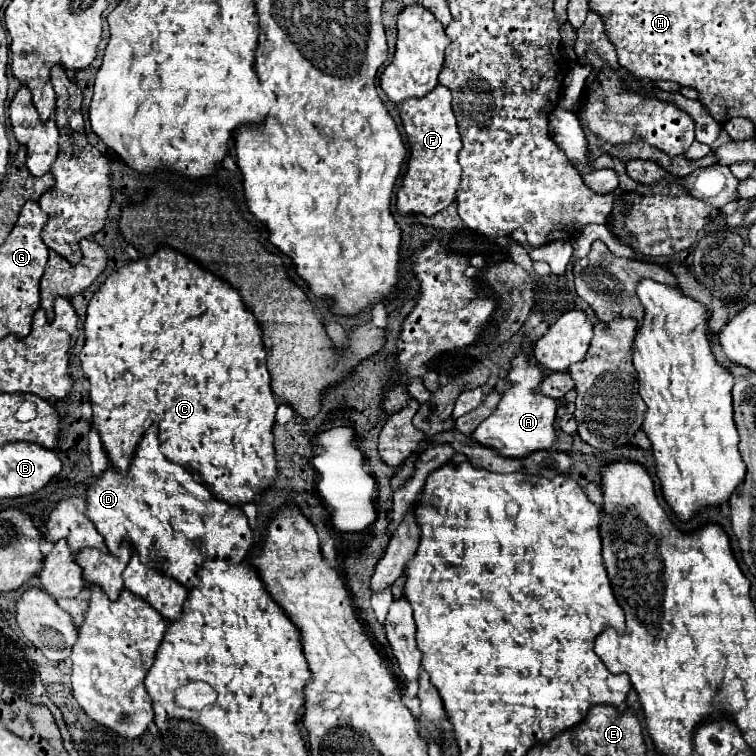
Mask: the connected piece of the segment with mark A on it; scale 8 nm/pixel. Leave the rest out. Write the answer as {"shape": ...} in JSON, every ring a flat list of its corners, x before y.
{"shape":[[522,352,512,360,512,368,508,370,508,380,512,382,512,388,502,394,498,408,470,434,470,438,484,444,486,448,492,448,500,456,510,456,510,458,524,458,536,450,552,448,558,442,558,434,554,428,558,406,554,398,534,392,534,388,538,388,542,380,540,366,534,364,526,352]]}

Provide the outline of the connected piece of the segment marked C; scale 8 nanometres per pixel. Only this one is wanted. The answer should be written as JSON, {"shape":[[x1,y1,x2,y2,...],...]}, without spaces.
{"shape":[[158,246,154,254,124,264,100,284,88,302,84,332,86,342,80,362,90,380,92,424,100,432,110,464,126,472,138,440,158,420,158,438,164,456,184,466,218,500,242,506,274,482,272,428,278,404,266,370,262,328,246,312,242,296,230,284,218,280,218,276,182,252]]}

